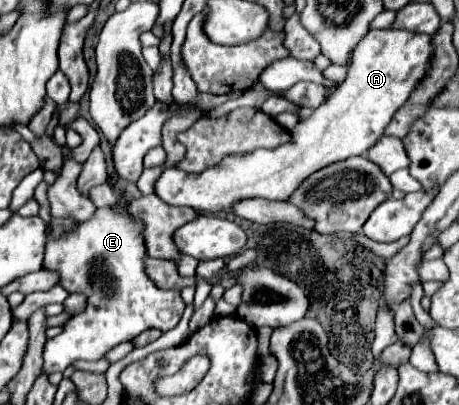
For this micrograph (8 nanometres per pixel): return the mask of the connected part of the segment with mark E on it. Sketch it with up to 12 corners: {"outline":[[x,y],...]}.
{"outline":[[98,208],[48,234],[44,268],[88,308],[44,348],[44,372],[100,360],[186,308],[144,272],[142,226]]}

